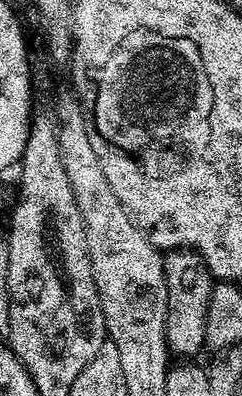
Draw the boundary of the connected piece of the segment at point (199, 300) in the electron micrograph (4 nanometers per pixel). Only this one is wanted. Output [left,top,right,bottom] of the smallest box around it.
[162,250,215,360]

